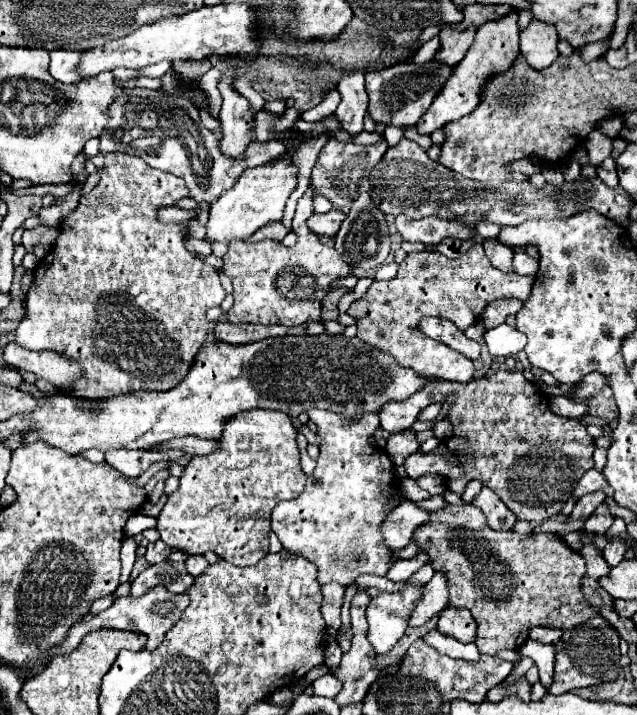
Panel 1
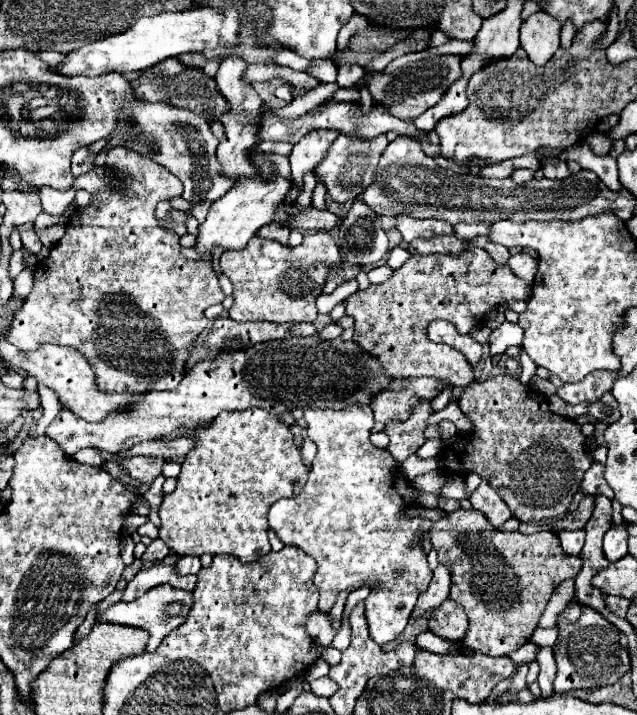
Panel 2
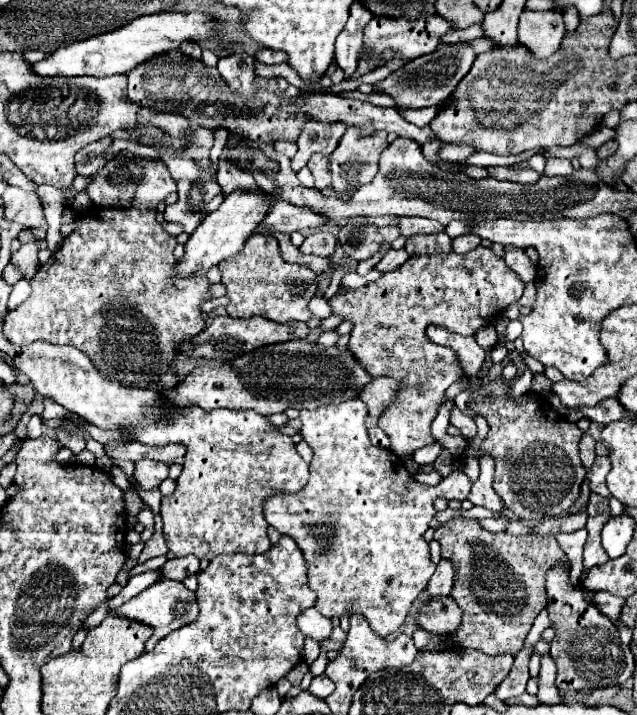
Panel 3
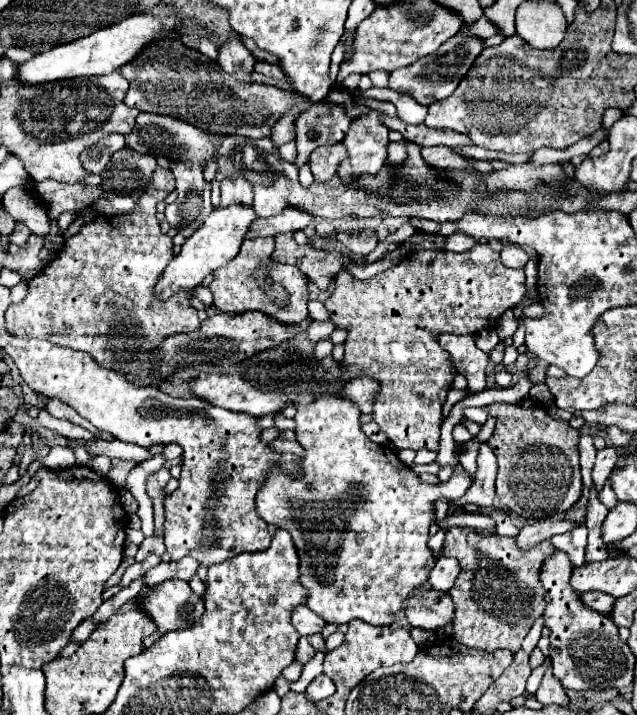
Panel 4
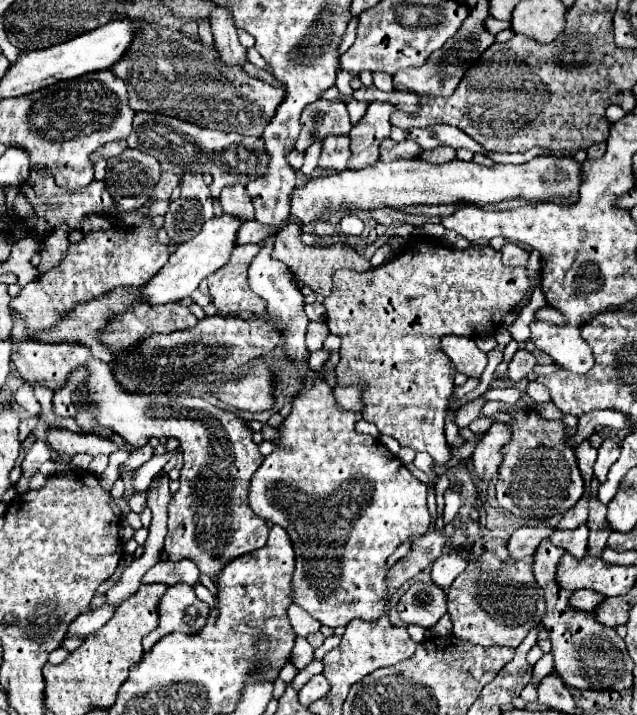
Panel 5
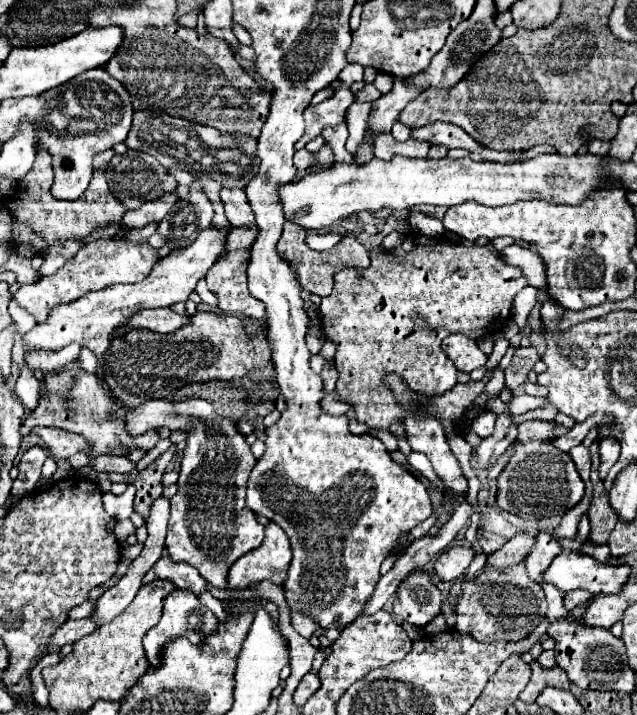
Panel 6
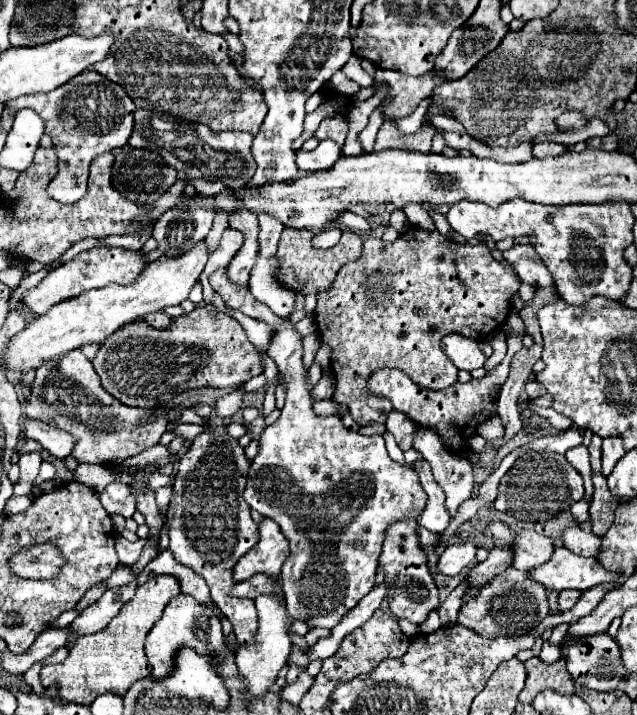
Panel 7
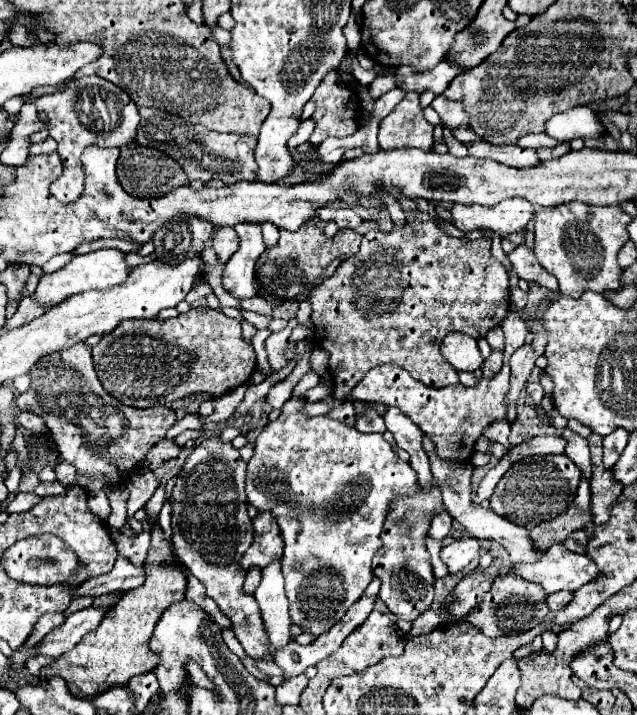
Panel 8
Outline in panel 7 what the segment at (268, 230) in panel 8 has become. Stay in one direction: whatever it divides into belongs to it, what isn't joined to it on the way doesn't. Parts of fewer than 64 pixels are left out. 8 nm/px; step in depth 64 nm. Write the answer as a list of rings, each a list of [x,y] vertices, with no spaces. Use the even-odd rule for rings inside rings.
[[[260,214],[258,220],[260,220],[260,252],[258,252],[258,260],[256,260],[252,272],[250,272],[250,294],[252,294],[256,300],[260,300],[260,302],[264,302],[266,306],[270,306],[270,310],[286,322],[286,324],[274,334],[274,338],[270,340],[268,354],[270,354],[270,358],[278,364],[278,370],[280,370],[284,382],[288,382],[288,390],[286,390],[286,404],[284,404],[284,408],[282,408],[280,418],[278,418],[272,426],[266,426],[264,432],[262,432],[262,436],[260,436],[260,440],[258,440],[260,446],[258,446],[256,458],[254,458],[252,464],[250,464],[250,472],[248,472],[248,480],[246,480],[244,498],[246,498],[246,502],[250,504],[250,508],[258,510],[258,512],[260,512],[262,516],[266,516],[266,518],[272,518],[272,520],[282,528],[284,536],[286,536],[288,542],[290,542],[290,556],[288,556],[288,560],[284,562],[284,568],[282,568],[280,578],[282,578],[282,588],[284,588],[284,596],[286,596],[286,608],[288,608],[288,614],[292,616],[292,620],[302,620],[302,622],[308,624],[308,628],[328,628],[328,630],[332,630],[332,628],[344,618],[344,614],[346,614],[350,608],[354,608],[354,606],[360,602],[360,598],[366,596],[366,594],[372,590],[372,586],[374,586],[374,576],[376,576],[376,566],[378,566],[378,556],[380,556],[380,552],[382,552],[384,532],[386,532],[388,524],[392,524],[394,520],[404,520],[404,518],[408,518],[412,512],[424,510],[424,506],[426,506],[426,492],[424,492],[422,486],[420,486],[418,474],[416,474],[410,466],[398,464],[398,462],[394,462],[394,460],[388,456],[388,450],[386,450],[386,444],[384,444],[384,438],[382,438],[382,436],[360,436],[358,432],[348,430],[348,428],[342,424],[342,420],[340,420],[338,416],[316,416],[316,414],[314,414],[314,410],[312,410],[312,398],[310,398],[312,386],[306,384],[306,372],[308,372],[308,370],[306,370],[304,364],[302,364],[302,338],[296,334],[296,330],[294,330],[294,328],[290,326],[290,322],[288,322],[288,314],[290,314],[290,310],[292,310],[292,306],[294,306],[294,292],[288,290],[288,288],[284,288],[284,286],[278,282],[278,278],[274,276],[274,274],[276,274],[276,268],[278,268],[278,262],[274,260],[274,254],[276,254],[278,240],[280,240],[280,234],[282,234],[282,228],[284,228],[284,226],[282,226],[282,222],[274,220],[272,216],[266,216],[266,214]]]

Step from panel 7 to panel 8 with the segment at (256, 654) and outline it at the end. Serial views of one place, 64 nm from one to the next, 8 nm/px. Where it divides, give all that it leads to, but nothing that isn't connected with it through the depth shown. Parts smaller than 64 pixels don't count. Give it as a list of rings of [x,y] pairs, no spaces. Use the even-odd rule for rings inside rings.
[[[274,560],[262,570],[262,580],[254,592],[254,598],[262,610],[264,626],[270,638],[270,652],[264,660],[274,660],[274,654],[290,642],[290,614],[288,600],[284,594],[284,576],[280,572],[280,560]]]

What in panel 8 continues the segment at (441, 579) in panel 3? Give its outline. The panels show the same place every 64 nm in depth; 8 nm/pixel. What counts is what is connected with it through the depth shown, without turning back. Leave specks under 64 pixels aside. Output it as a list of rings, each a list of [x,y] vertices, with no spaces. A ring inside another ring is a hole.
[[[458,538],[452,544],[442,548],[442,562],[448,566],[450,574],[460,572],[462,568],[466,568],[478,554],[480,550],[480,540],[476,538]]]

